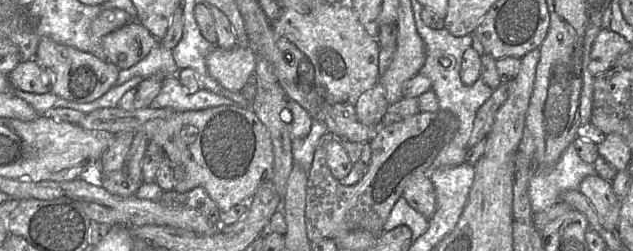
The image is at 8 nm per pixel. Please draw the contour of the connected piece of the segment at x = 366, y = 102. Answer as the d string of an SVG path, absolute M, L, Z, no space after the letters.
M378 83L359 97L356 105L358 120L366 126L378 128L389 103L385 98L385 91Z

